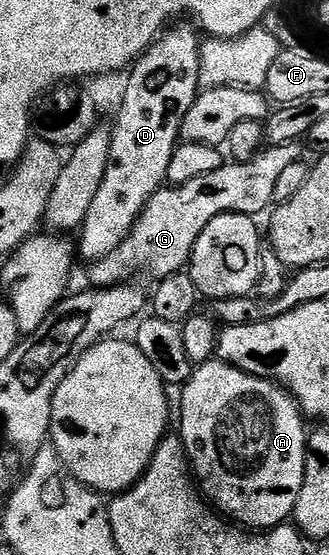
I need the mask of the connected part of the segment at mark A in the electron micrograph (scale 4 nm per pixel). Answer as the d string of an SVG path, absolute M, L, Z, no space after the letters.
M219 359L195 366L182 392L178 436L184 441L190 468L198 478L203 496L237 526L267 531L285 524L292 517L304 486L310 432L309 426L304 426L306 418L292 394L274 381L255 377Z

